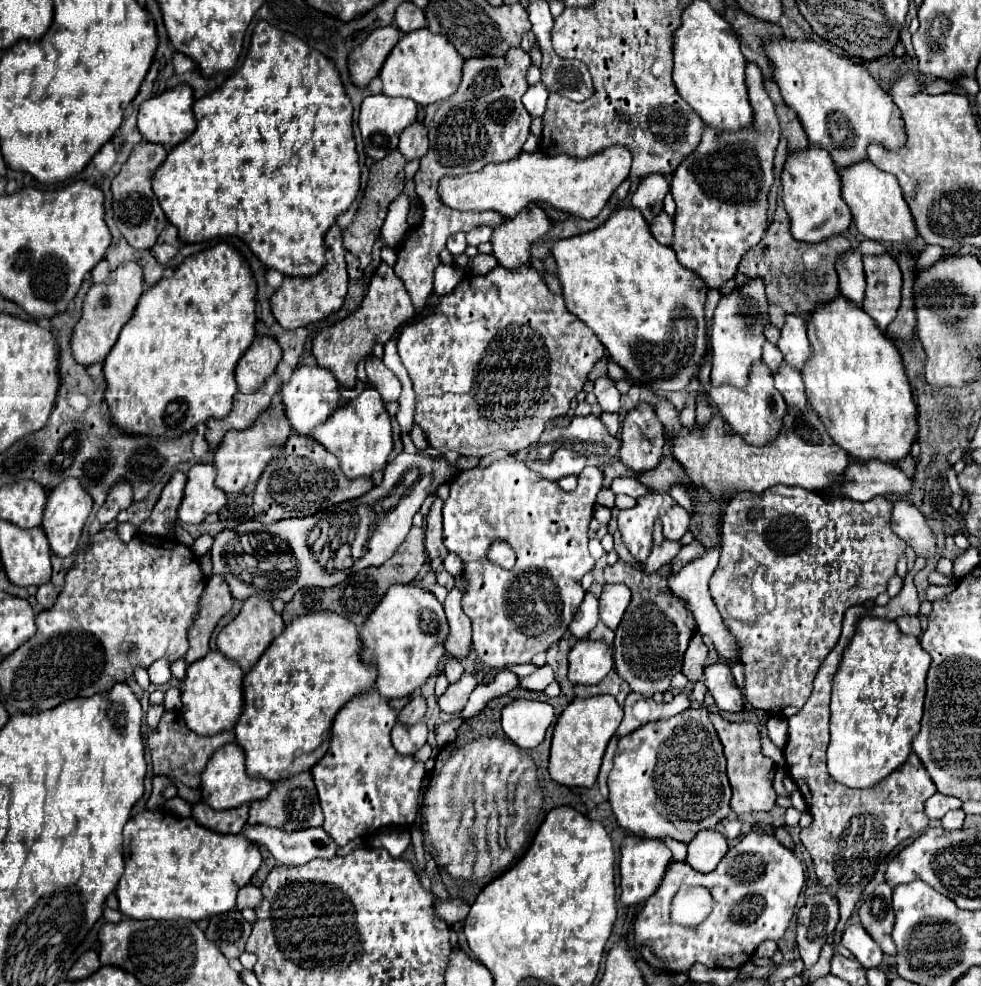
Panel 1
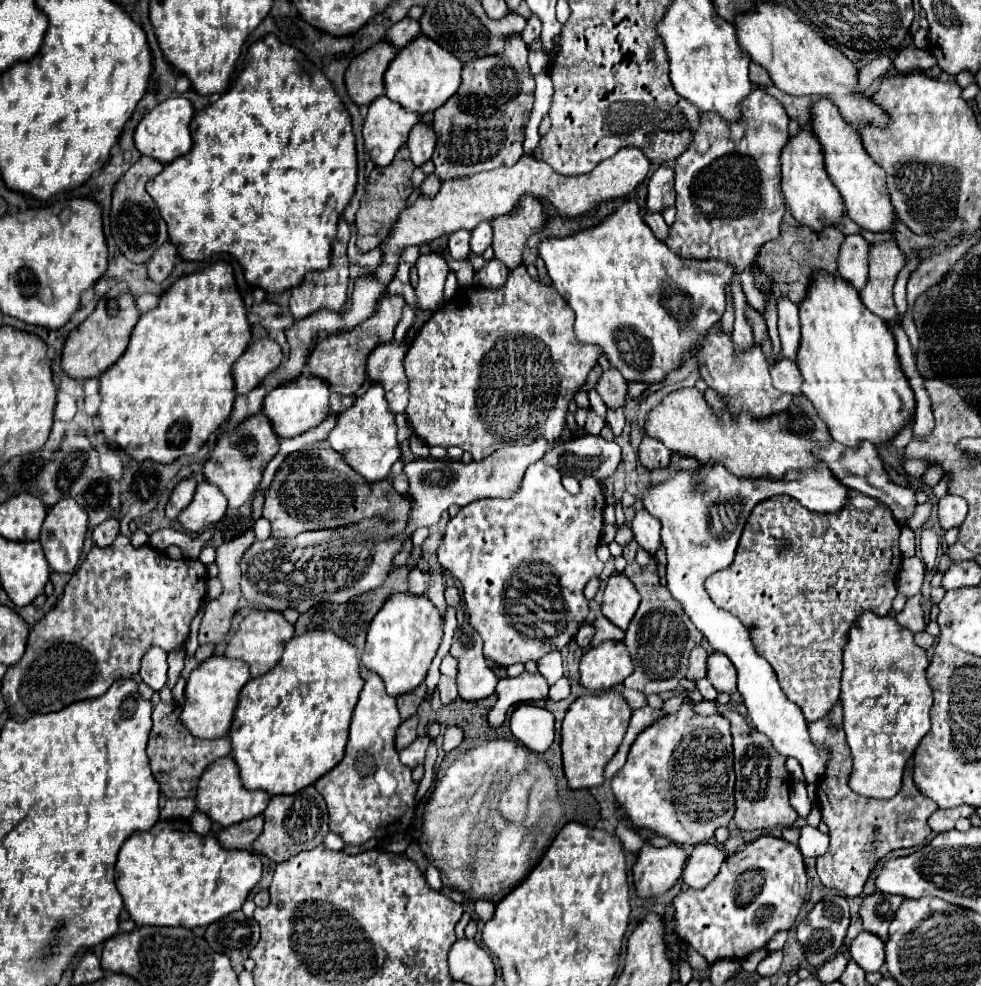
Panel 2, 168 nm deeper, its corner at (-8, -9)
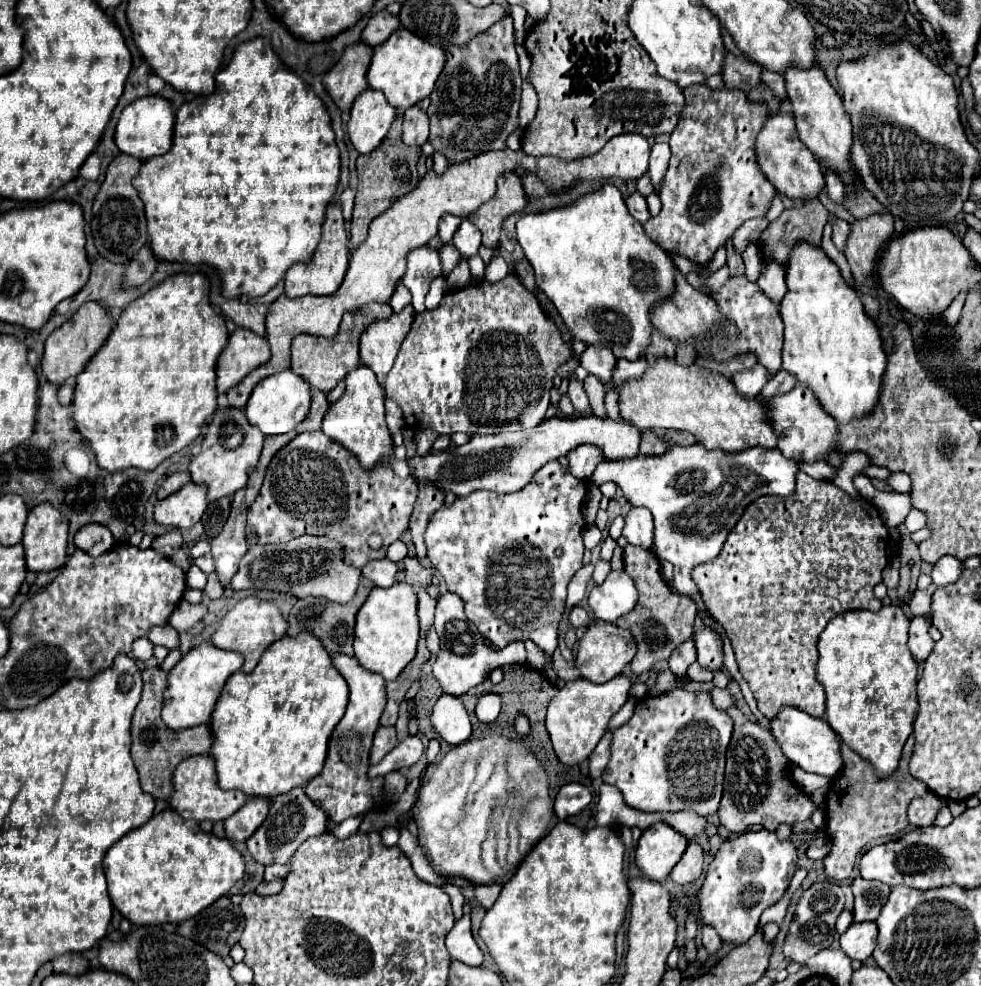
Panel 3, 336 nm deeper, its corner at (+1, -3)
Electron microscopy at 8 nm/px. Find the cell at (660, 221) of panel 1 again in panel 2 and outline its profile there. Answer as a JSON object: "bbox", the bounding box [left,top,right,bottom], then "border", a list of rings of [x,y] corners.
{"bbox":[644,212,670,242],"border":[[[656,212],[656,214],[646,214],[644,220],[646,220],[646,224],[650,226],[650,230],[654,232],[654,236],[656,236],[660,242],[666,242],[666,240],[668,240],[668,228],[670,228],[670,226],[664,222],[664,218],[662,218],[660,212]]]}

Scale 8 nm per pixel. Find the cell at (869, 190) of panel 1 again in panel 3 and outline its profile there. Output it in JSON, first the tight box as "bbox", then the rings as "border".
{"bbox":[785,62,855,188],"border":[[[815,62],[815,68],[807,68],[807,70],[799,70],[799,68],[787,68],[785,76],[785,88],[787,88],[787,96],[793,104],[793,114],[795,114],[795,122],[797,122],[797,132],[801,142],[817,156],[817,160],[821,160],[827,168],[837,170],[847,188],[855,186],[855,174],[851,168],[851,160],[849,160],[849,148],[851,148],[851,122],[849,116],[843,108],[843,102],[839,98],[839,94],[835,92],[835,88],[829,84],[829,80],[825,78],[823,68],[819,66],[819,62]]]}

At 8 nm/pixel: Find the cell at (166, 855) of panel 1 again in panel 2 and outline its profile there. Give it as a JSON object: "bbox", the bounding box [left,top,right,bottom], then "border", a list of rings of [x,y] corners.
{"bbox":[116,820,262,926],"border":[[[158,820],[150,830],[130,834],[120,848],[116,862],[116,886],[124,898],[124,908],[136,926],[210,926],[230,912],[240,910],[260,876],[262,862],[258,854],[248,850],[226,850],[212,834],[196,834],[186,826],[186,820]]]}

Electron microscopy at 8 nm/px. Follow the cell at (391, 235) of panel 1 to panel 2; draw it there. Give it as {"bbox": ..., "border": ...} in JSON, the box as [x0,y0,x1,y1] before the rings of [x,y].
{"bbox":[420,176,440,198],"border":[[[426,176],[426,180],[424,180],[424,184],[420,186],[420,194],[422,196],[428,196],[428,198],[432,198],[436,192],[440,190],[440,180],[436,178],[436,176]]]}

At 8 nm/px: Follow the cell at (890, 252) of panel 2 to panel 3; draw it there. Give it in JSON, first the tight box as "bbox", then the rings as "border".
{"bbox":[843,212,893,280],"border":[[[891,212],[871,214],[851,224],[851,232],[847,236],[847,246],[843,254],[847,256],[855,280],[863,280],[873,274],[879,250],[885,248],[891,236],[893,236]]]}

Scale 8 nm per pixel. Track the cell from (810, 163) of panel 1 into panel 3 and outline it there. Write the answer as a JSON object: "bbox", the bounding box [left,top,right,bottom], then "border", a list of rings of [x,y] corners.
{"bbox":[755,112,825,200],"border":[[[783,112],[771,114],[765,120],[755,140],[755,152],[757,152],[759,170],[763,170],[763,176],[775,186],[779,194],[785,194],[793,200],[799,200],[799,198],[811,200],[823,190],[825,178],[821,172],[821,166],[817,158],[811,154],[811,150],[799,140],[793,114],[783,114]]]}

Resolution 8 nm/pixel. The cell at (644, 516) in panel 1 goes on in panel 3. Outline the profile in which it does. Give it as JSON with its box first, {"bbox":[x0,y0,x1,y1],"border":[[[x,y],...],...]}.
{"bbox":[623,508,653,550],"border":[[[631,508],[629,514],[625,516],[623,536],[627,538],[629,544],[649,550],[653,544],[653,516],[651,516],[651,512],[647,508]]]}

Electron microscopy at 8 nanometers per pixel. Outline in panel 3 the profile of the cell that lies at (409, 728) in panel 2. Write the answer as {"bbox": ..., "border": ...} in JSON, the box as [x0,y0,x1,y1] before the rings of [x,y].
{"bbox":[371,726,397,764],"border":[[[389,726],[389,728],[379,728],[375,732],[375,740],[373,740],[373,746],[371,746],[371,764],[377,764],[381,762],[381,758],[391,752],[393,748],[397,746],[397,738],[395,738],[395,728]]]}

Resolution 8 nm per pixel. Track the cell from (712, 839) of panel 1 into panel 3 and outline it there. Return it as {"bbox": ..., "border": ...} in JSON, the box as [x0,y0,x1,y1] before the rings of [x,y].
{"bbox":[671,842,703,884],"border":[[[689,842],[683,858],[671,870],[671,878],[677,884],[691,884],[703,872],[703,850],[697,842]]]}

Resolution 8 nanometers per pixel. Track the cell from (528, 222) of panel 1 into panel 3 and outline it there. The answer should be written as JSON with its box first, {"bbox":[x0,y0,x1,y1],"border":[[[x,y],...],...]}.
{"bbox":[467,172,525,248],"border":[[[505,172],[497,180],[497,192],[493,200],[481,204],[475,212],[471,212],[467,218],[483,232],[483,246],[497,248],[499,246],[499,234],[501,234],[501,222],[513,214],[521,212],[525,208],[525,190],[521,186],[521,178],[515,172]]]}

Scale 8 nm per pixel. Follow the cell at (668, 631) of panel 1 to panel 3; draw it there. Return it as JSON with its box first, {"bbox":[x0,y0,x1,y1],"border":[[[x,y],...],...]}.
{"bbox":[617,544,697,674],"border":[[[627,544],[623,548],[623,564],[625,564],[627,574],[637,584],[639,600],[637,600],[637,606],[629,614],[617,620],[617,626],[631,630],[631,634],[635,636],[639,650],[631,662],[631,670],[635,674],[641,674],[641,672],[653,670],[657,662],[667,660],[681,642],[693,636],[693,620],[697,614],[697,606],[691,602],[691,598],[675,594],[667,586],[667,582],[661,578],[661,572],[659,572],[661,570],[659,558],[651,550],[643,550],[643,548],[635,548]]]}

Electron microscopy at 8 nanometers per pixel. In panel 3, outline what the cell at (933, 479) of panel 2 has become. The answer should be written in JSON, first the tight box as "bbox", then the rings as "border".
{"bbox":[887,472,911,492],"border":[[[897,472],[897,474],[891,474],[889,478],[887,478],[887,484],[895,490],[895,492],[909,492],[911,490],[911,480],[909,480],[909,476],[907,474],[903,474],[903,472]]]}

